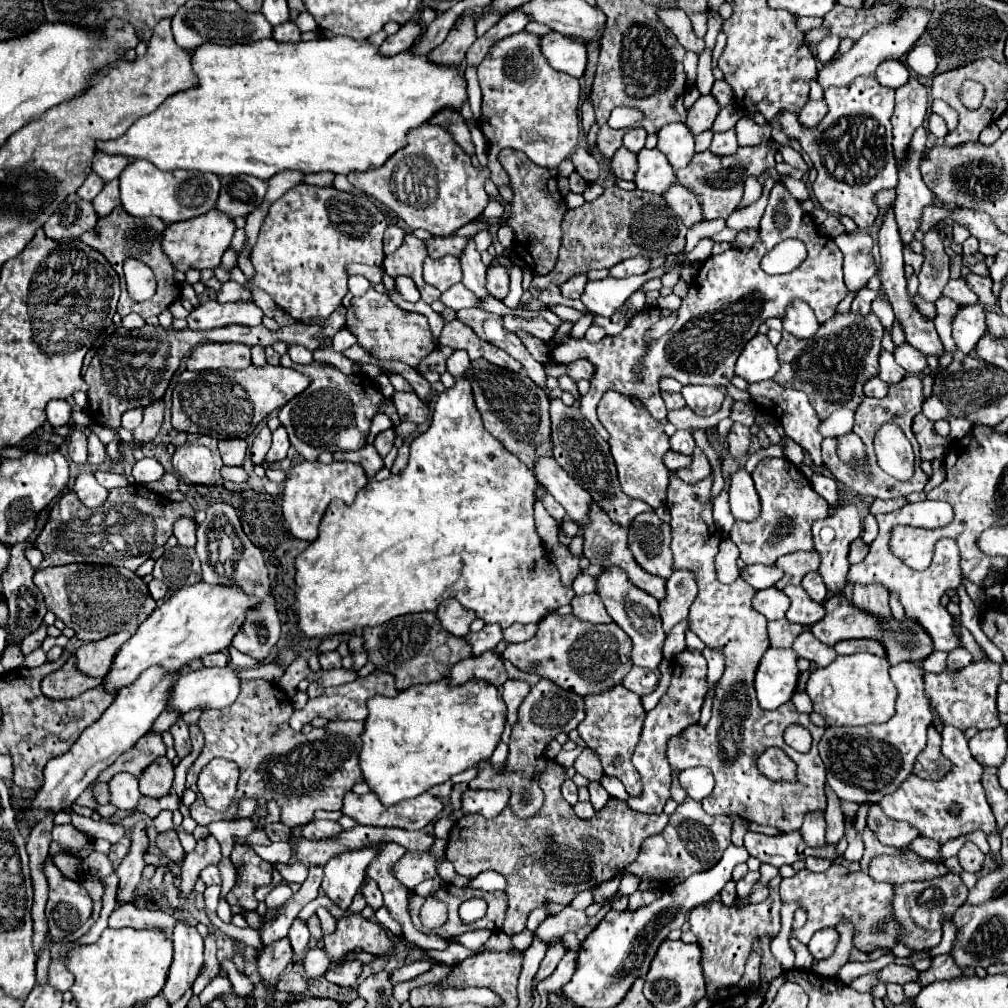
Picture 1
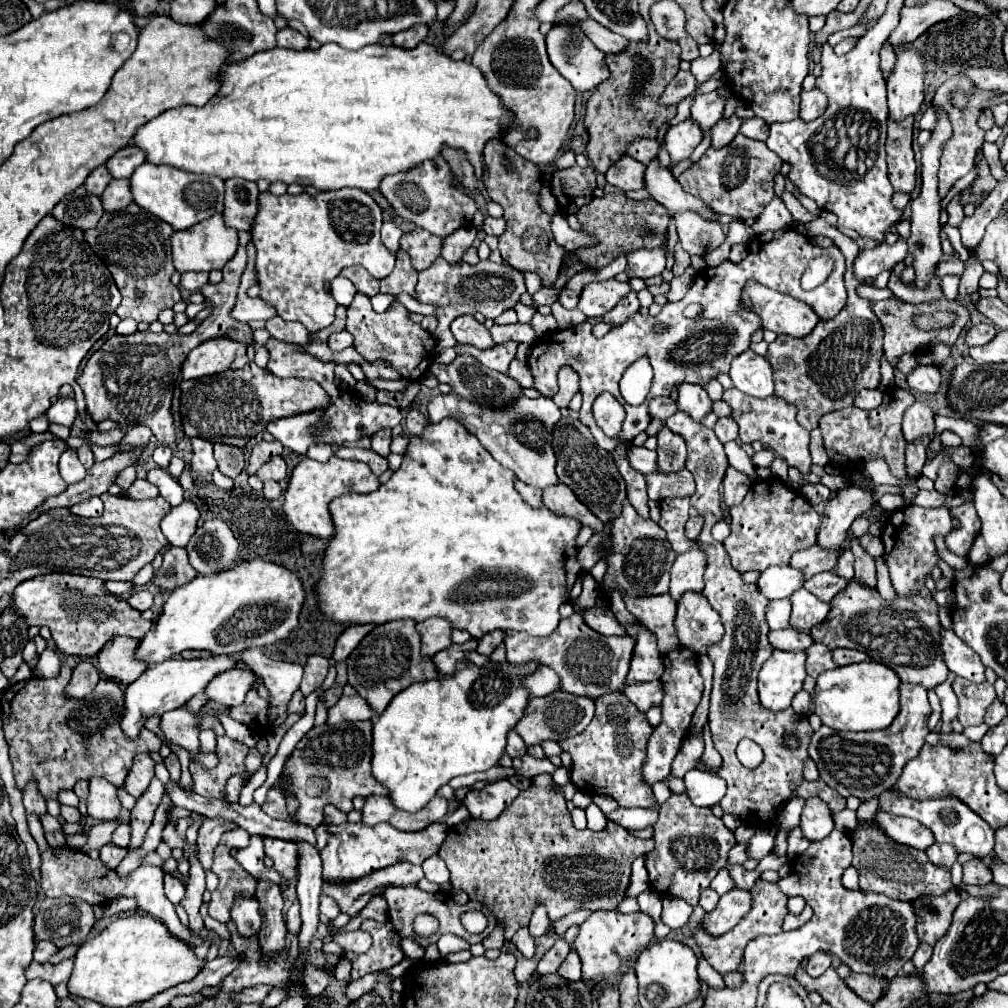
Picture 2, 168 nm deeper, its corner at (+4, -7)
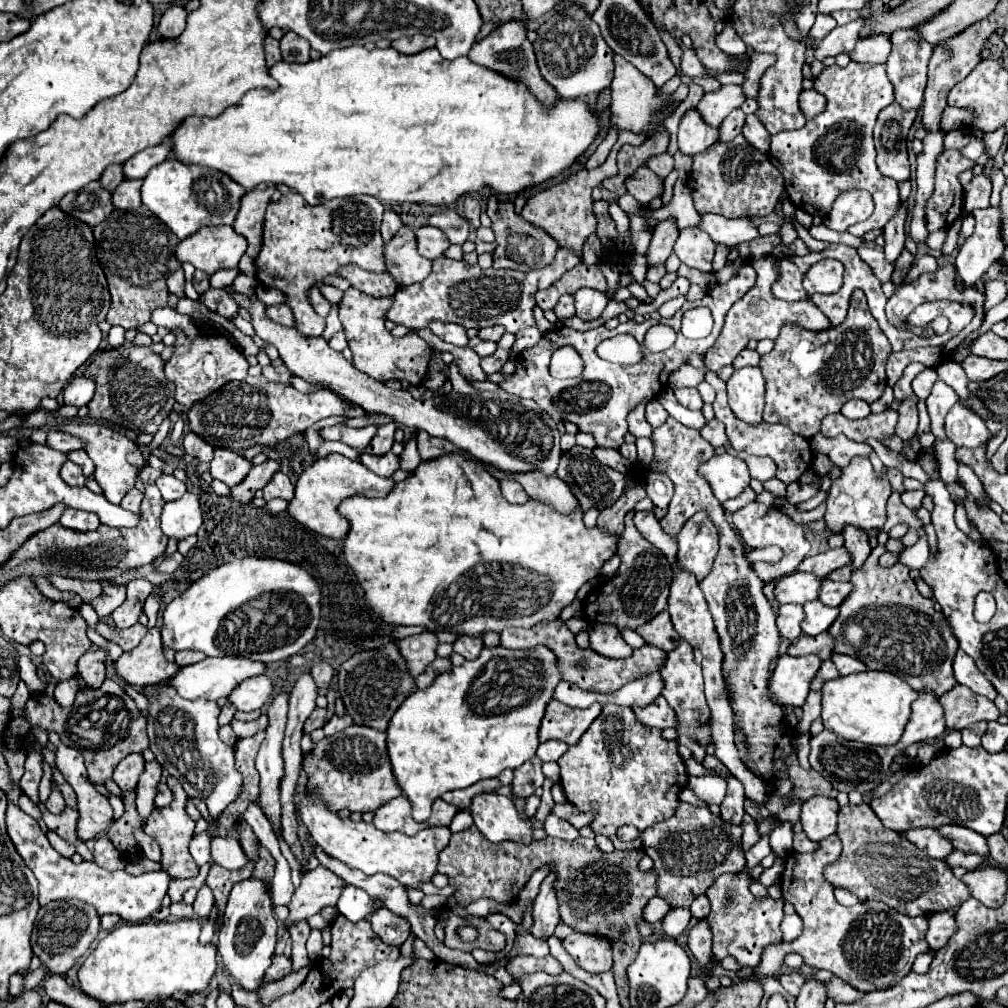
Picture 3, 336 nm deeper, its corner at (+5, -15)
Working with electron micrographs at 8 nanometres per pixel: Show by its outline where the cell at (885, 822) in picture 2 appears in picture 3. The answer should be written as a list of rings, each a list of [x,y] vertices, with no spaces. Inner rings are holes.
[[[910,828],[900,836],[912,842],[916,848],[924,850],[930,858],[944,858],[952,850],[952,844],[934,828]]]

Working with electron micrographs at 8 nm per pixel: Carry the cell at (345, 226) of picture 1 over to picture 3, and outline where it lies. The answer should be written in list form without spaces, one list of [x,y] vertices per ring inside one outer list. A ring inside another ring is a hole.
[[[290,192],[282,196],[278,202],[270,202],[264,216],[264,236],[262,236],[262,250],[254,260],[256,278],[262,286],[280,290],[286,296],[286,306],[294,314],[294,328],[300,330],[304,336],[322,336],[326,328],[326,320],[320,318],[310,304],[310,288],[316,286],[330,274],[338,274],[338,270],[346,264],[358,264],[368,272],[386,272],[386,258],[384,258],[384,242],[380,236],[384,206],[374,196],[350,196],[342,200],[330,200],[330,204],[310,206],[302,196]]]

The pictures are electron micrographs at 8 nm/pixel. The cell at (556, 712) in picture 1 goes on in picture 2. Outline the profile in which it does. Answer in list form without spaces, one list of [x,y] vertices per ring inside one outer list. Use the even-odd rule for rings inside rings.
[[[555,692],[543,698],[533,698],[525,710],[525,716],[517,724],[517,734],[523,738],[527,746],[531,744],[541,744],[543,740],[561,740],[567,736],[581,734],[595,712],[595,704],[591,698],[581,698],[581,696],[571,696],[569,692]]]

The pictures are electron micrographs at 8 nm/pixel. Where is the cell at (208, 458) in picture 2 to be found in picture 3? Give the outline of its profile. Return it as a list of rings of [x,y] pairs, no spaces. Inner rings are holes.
[[[188,432],[188,434],[184,436],[182,446],[184,446],[184,452],[190,454],[192,458],[198,458],[200,462],[210,464],[213,458],[214,448],[210,446],[210,444],[206,444],[202,438],[198,438],[198,436],[194,436],[192,432]]]

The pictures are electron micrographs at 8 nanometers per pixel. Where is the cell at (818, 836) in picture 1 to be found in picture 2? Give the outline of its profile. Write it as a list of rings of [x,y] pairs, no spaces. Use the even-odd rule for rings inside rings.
[[[807,798],[801,814],[801,830],[809,840],[823,840],[835,828],[829,806],[821,798]]]

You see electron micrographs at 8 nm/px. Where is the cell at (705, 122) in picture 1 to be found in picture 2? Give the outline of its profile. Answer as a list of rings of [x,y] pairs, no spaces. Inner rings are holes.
[[[717,90],[703,96],[695,96],[691,106],[691,118],[703,130],[709,130],[723,116],[723,106],[725,106],[725,100],[719,96]]]

